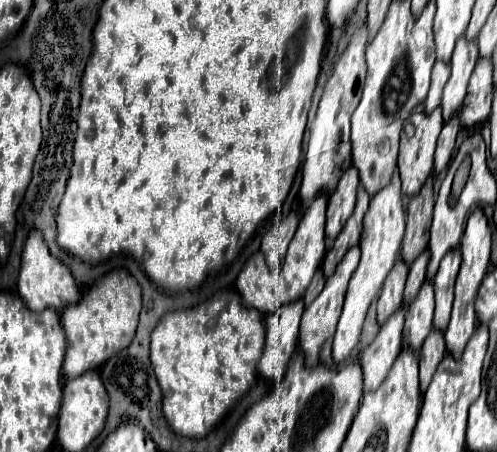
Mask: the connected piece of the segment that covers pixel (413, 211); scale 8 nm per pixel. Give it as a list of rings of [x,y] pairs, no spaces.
[[[427,179],[419,195],[411,197],[407,209],[407,229],[401,245],[401,257],[407,263],[413,263],[427,247],[427,227],[431,225],[433,203],[433,179]]]

